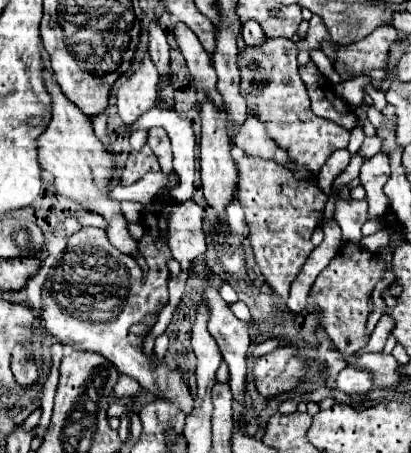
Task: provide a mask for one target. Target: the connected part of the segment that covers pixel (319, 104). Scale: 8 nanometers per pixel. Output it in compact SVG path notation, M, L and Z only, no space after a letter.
M312 60L304 66L300 66L300 78L308 90L308 96L310 96L316 116L332 120L338 126L344 126L348 130L358 126L358 118L352 112L352 108L342 98L336 98L328 80L320 74L318 66Z

